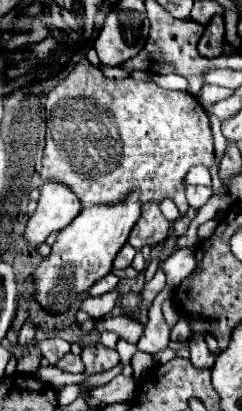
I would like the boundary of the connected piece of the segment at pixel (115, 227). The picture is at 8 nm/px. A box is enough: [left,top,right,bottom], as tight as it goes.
[34,191,142,311]

